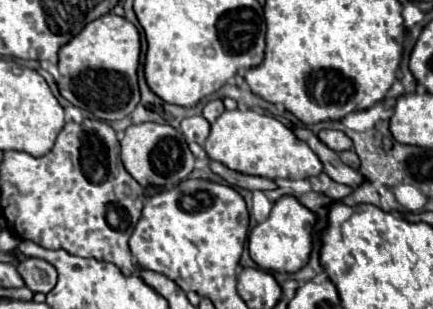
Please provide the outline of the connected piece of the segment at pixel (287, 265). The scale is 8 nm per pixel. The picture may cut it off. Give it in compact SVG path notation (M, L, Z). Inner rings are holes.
M282 196L268 220L264 220L262 224L254 226L250 236L248 236L248 250L250 250L250 258L264 270L270 272L298 272L304 264L308 264L310 260L310 252L312 252L312 226L316 224L318 216L316 212L308 210L304 204L300 204L298 198L294 196Z

